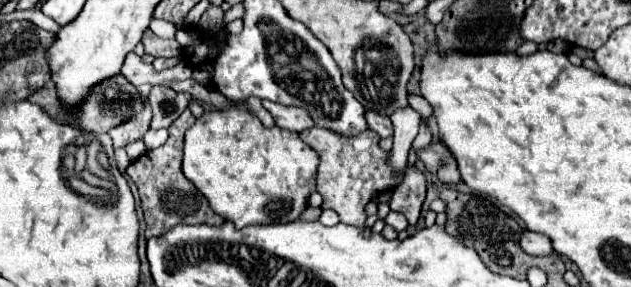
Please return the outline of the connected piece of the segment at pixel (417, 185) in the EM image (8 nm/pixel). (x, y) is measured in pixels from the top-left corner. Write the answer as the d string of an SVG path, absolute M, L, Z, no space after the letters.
M409 166L407 168L407 182L393 190L389 206L391 206L391 210L405 214L407 222L411 226L415 226L415 222L419 220L419 214L421 214L425 192L427 192L425 176L417 168Z

